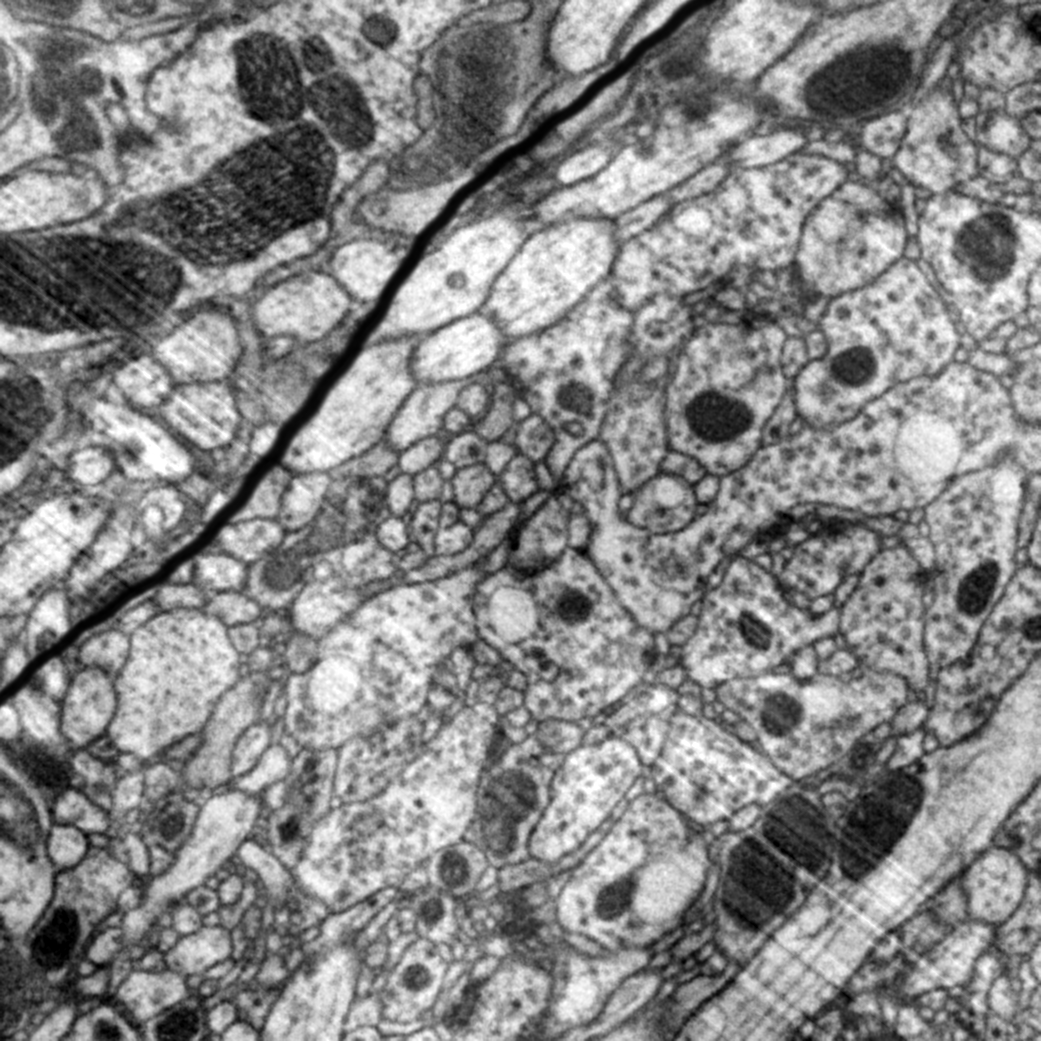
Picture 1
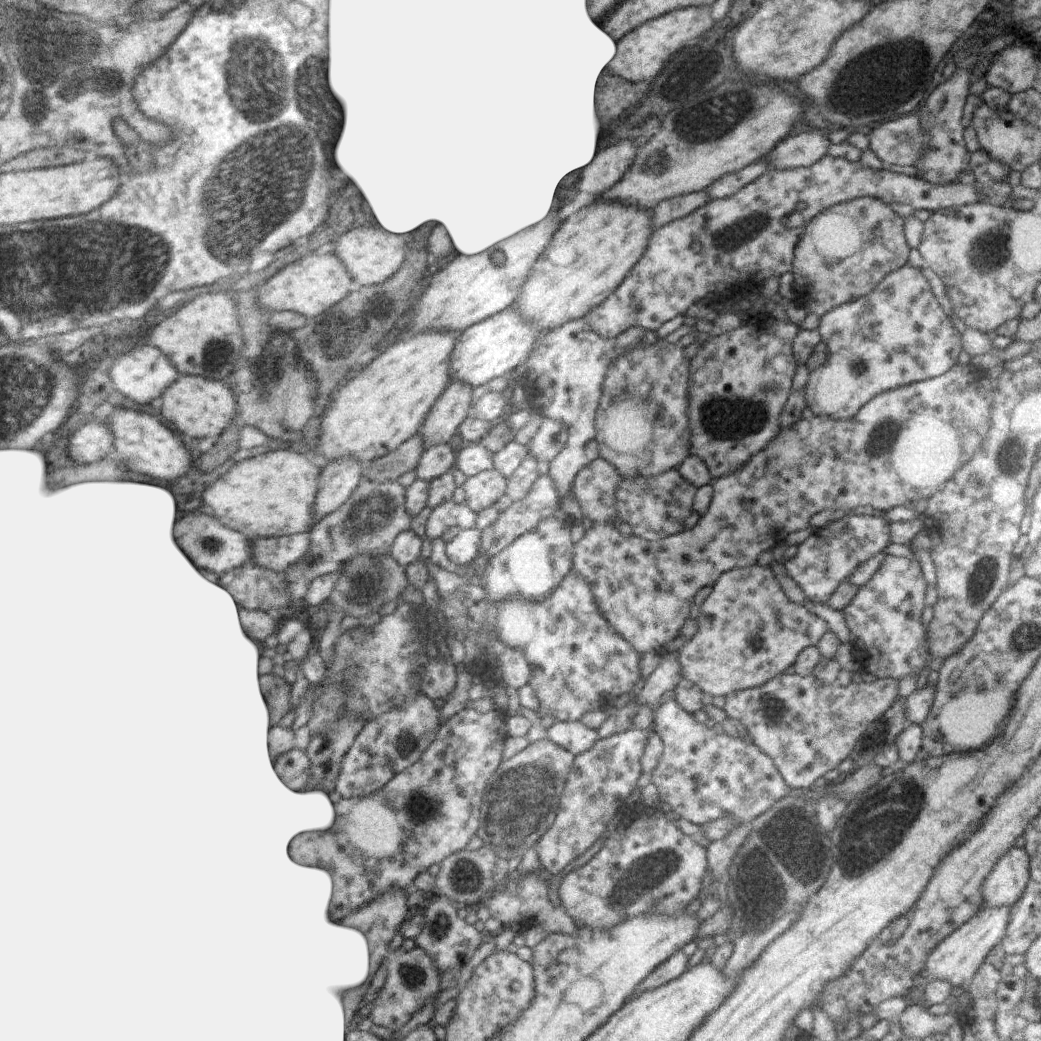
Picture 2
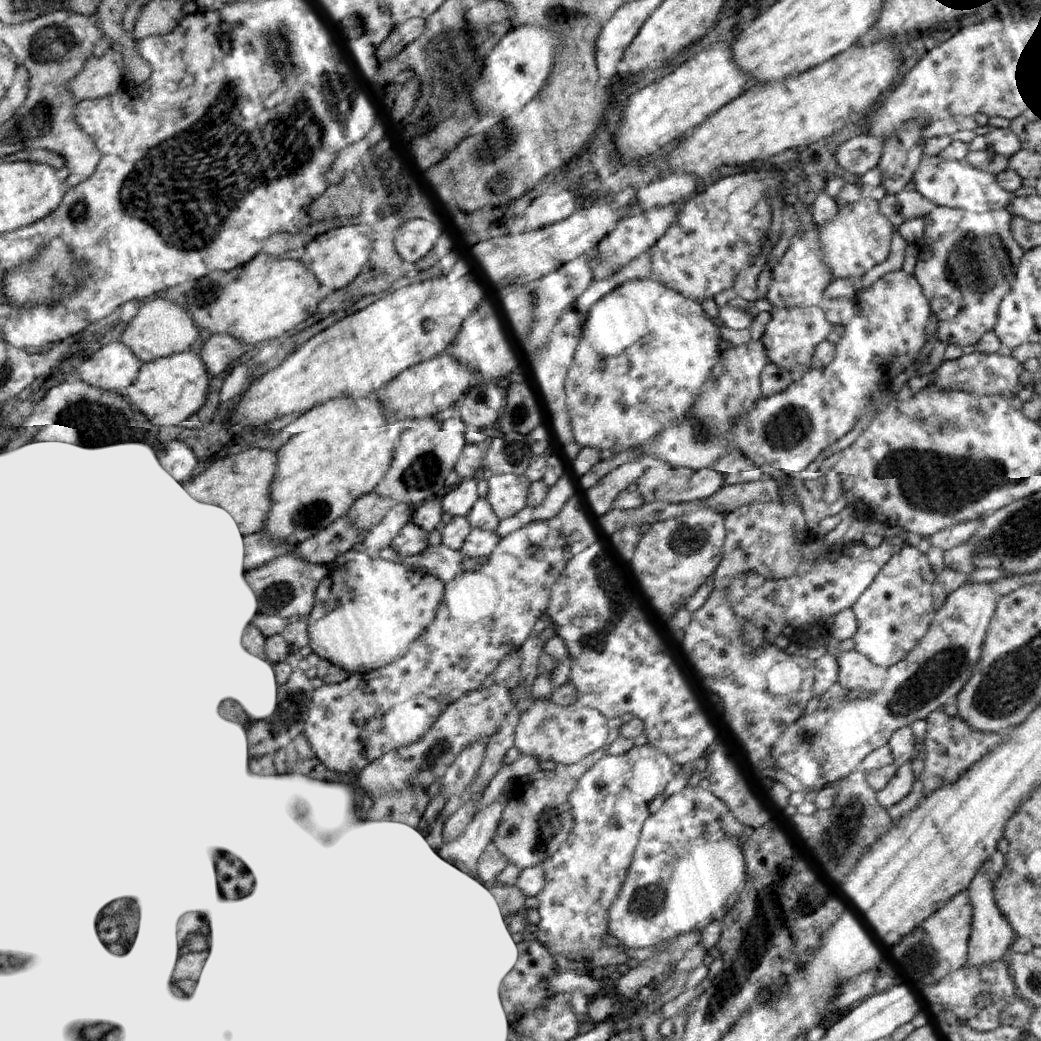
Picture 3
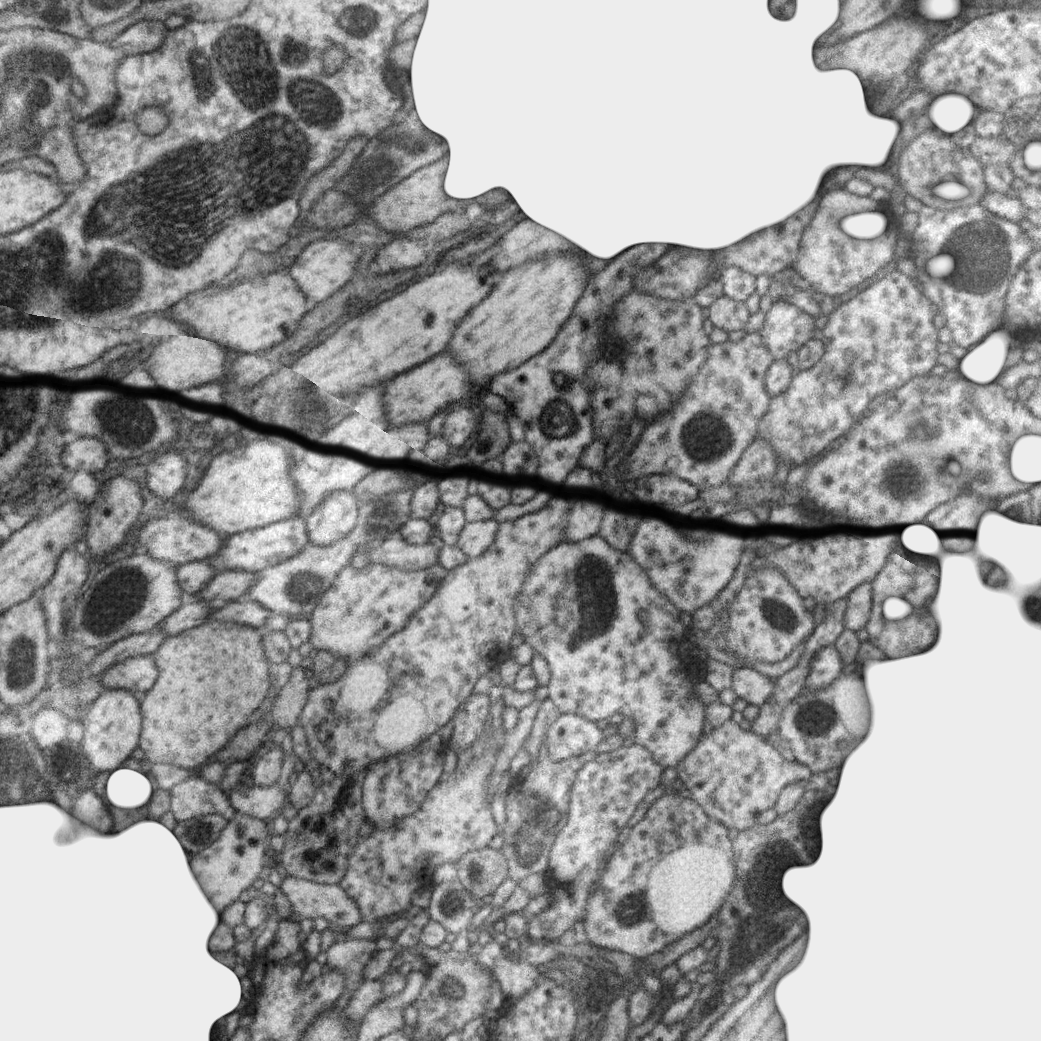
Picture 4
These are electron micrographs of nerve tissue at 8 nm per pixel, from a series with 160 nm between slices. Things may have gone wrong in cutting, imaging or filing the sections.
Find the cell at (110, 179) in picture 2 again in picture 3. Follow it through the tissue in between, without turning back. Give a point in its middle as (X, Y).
(7, 195)

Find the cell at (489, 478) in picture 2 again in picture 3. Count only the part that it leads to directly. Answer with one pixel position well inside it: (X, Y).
(509, 494)

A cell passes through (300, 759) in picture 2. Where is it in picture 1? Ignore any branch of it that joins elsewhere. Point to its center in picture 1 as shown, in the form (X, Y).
(275, 766)

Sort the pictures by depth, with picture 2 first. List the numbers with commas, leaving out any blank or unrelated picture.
2, 1, 4, 3

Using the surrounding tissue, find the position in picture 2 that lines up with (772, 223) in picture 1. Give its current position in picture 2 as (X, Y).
(781, 232)

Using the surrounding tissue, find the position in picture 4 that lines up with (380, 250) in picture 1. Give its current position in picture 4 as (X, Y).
(349, 243)

